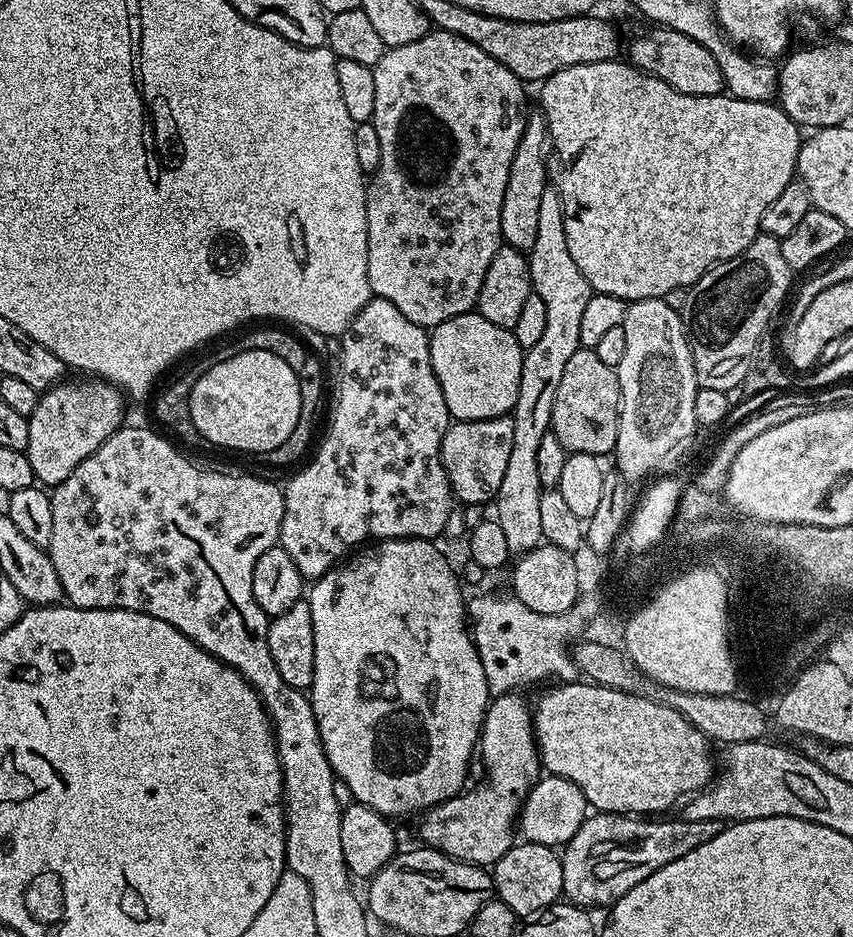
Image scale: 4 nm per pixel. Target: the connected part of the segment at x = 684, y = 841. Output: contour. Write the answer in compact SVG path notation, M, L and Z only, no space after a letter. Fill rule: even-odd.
M596 812L589 815L582 822L578 834L570 838L570 842L563 849L560 861L562 862L562 896L567 903L579 904L581 908L596 910L599 904L611 906L615 904L622 894L634 890L638 882L650 878L654 870L662 870L674 858L682 858L682 854L690 854L690 850L698 850L705 842L710 842L714 834L721 832L726 827L725 821L702 818L702 822L685 820L664 820L668 818L637 818L632 814L621 814L619 812Z

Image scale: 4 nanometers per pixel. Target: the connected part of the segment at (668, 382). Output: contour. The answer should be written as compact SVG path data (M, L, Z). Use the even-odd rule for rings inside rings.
M663 298L659 300L631 301L626 310L624 329L626 330L626 354L622 354L622 362L615 368L616 377L620 383L620 418L618 434L616 435L616 442L612 454L613 457L616 456L615 467L617 471L619 471L629 483L635 484L636 481L644 479L648 474L652 474L650 476L658 476L671 473L680 464L678 462L686 448L685 442L687 441L687 443L689 443L693 439L694 432L698 427L694 409L695 395L699 385L696 382L696 375L694 374L692 347L688 344L686 321L681 313L670 310L670 306L666 306L666 302Z

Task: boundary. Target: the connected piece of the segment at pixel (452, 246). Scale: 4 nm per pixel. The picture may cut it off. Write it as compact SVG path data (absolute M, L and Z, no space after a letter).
M430 30L418 42L409 42L407 46L398 46L384 51L382 58L372 68L374 74L374 114L371 123L378 130L378 142L382 145L382 162L378 170L371 173L367 185L366 230L368 231L368 257L366 258L366 278L370 282L373 297L386 302L394 302L410 322L422 326L425 330L438 327L442 322L458 314L473 311L482 290L482 278L490 270L494 254L502 247L502 198L506 195L506 178L510 178L510 162L514 162L514 150L524 133L524 88L525 81L520 80L502 62L494 62L486 50L466 42L449 32Z

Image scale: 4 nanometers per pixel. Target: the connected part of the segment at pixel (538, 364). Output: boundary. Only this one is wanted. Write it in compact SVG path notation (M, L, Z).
M554 187L542 194L538 214L538 235L531 252L527 253L532 291L546 306L546 330L535 346L530 346L522 362L522 378L518 386L518 402L510 413L514 422L514 447L510 450L510 466L502 478L499 499L504 500L498 519L506 530L509 553L523 554L540 547L544 535L538 523L538 502L542 485L538 474L538 446L552 427L554 394L566 370L566 361L580 349L578 334L582 331L582 314L593 290L582 278L582 270L574 262L566 246L566 222L562 214L562 198Z

